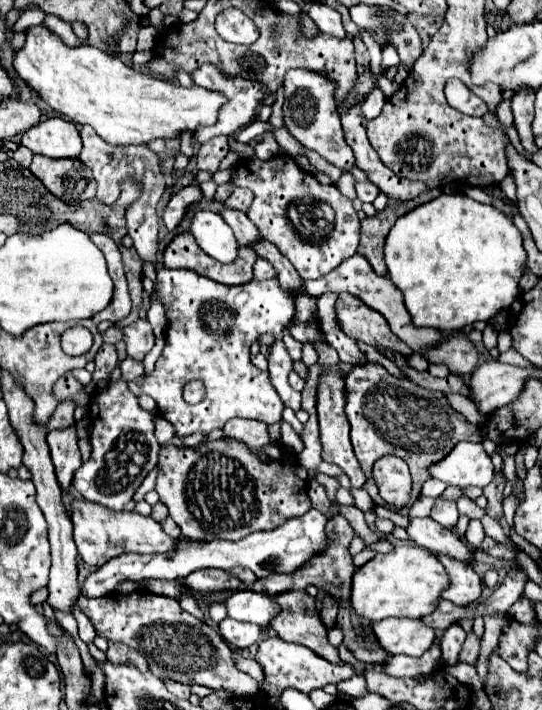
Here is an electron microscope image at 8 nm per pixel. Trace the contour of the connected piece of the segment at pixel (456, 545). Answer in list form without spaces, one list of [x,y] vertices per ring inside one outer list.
[[[430,517],[412,519],[406,531],[418,547],[424,547],[434,555],[446,555],[446,557],[452,557],[462,563],[474,561],[472,549],[464,541],[460,541],[450,529],[442,527],[440,523],[436,523]]]

